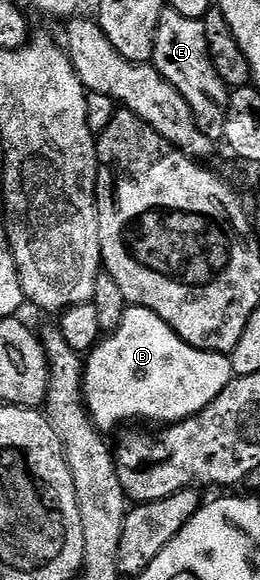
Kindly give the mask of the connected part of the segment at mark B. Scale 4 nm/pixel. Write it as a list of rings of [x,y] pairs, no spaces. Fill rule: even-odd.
[[[126,305],[122,322],[117,330],[88,351],[85,363],[85,405],[96,423],[97,429],[110,432],[124,424],[128,418],[150,418],[157,424],[182,422],[197,414],[211,400],[215,400],[234,378],[232,361],[224,354],[212,354],[210,350],[200,350],[187,344],[155,312],[142,306]]]

